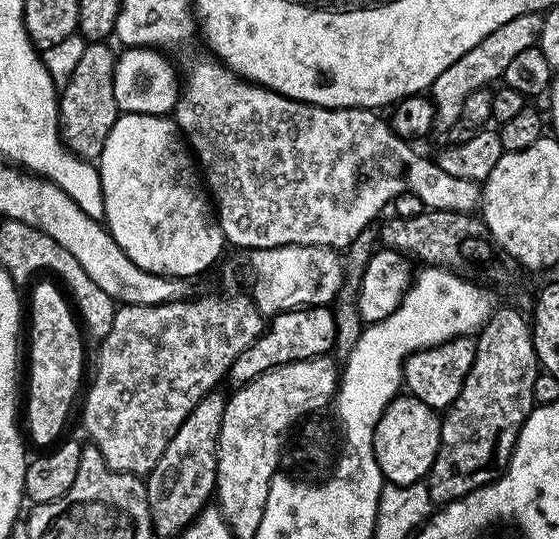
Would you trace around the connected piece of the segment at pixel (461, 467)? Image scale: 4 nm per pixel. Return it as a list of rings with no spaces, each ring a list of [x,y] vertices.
[[[515,308],[495,309],[477,331],[472,368],[464,388],[460,388],[460,396],[440,418],[442,443],[428,475],[431,503],[455,502],[503,474],[510,463],[518,429],[536,405],[533,386],[539,373],[534,332],[527,315]]]

